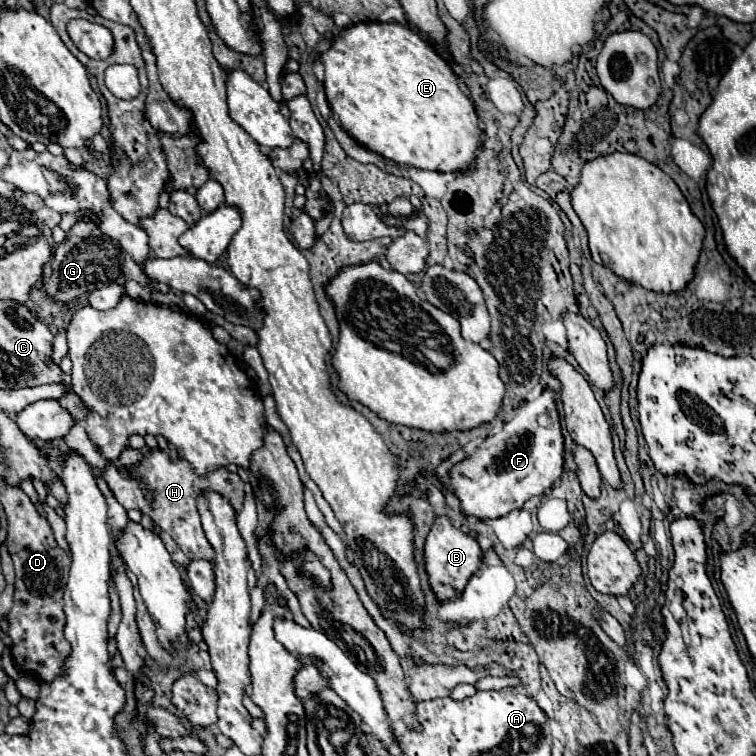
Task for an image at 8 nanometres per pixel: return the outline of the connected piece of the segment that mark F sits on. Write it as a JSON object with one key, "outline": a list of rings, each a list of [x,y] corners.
{"outline":[[[546,388],[540,398],[522,404],[516,410],[516,416],[492,436],[492,440],[486,440],[476,454],[466,456],[458,464],[454,464],[444,476],[442,486],[444,490],[454,490],[456,496],[462,502],[462,512],[466,516],[476,516],[480,520],[492,520],[506,516],[512,510],[520,510],[522,504],[534,496],[544,496],[546,490],[552,488],[552,484],[562,476],[564,470],[564,436],[560,430],[560,416],[556,408],[556,396],[554,390]]]}

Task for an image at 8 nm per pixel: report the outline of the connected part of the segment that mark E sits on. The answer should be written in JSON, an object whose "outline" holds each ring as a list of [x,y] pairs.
{"outline":[[[370,22],[354,24],[338,32],[330,50],[320,54],[324,64],[324,88],[326,98],[344,126],[344,130],[356,138],[368,150],[418,170],[436,172],[468,172],[482,148],[482,130],[472,100],[460,90],[458,78],[450,64],[436,54],[426,40],[402,24]]]}

